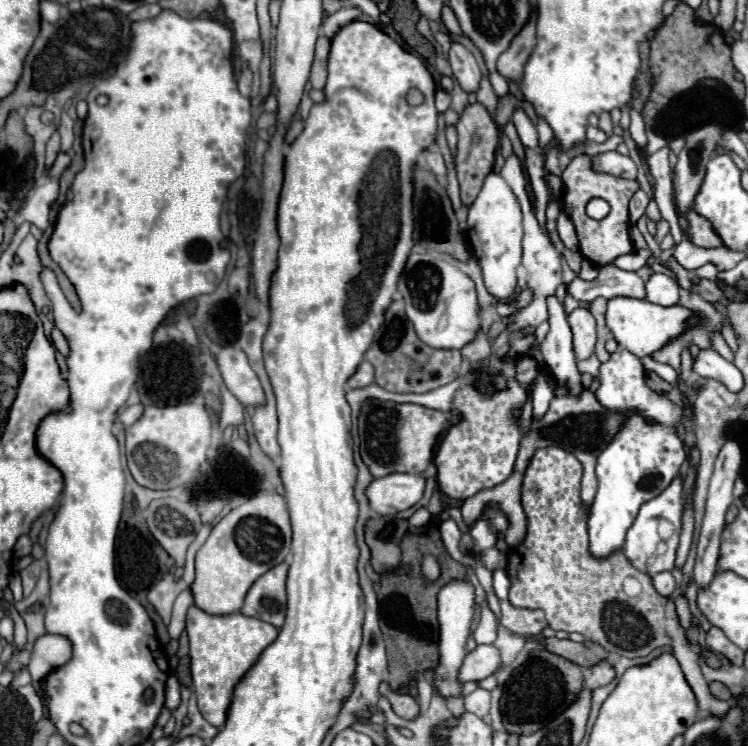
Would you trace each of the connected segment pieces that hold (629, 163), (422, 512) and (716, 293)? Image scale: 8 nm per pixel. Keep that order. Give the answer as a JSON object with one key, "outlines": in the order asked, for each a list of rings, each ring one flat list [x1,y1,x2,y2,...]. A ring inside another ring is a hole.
{"outlines":[[[616,151,596,155,596,157,592,157,592,161,594,161,594,169,602,171,602,173,610,173,610,175,624,177,624,179,636,179,636,175,638,175,634,161]],[[421,507,415,511,415,513,409,518,408,522,411,526,426,526,432,519,431,513,424,507]],[[700,279,700,283,698,283,698,285,694,285,694,287,692,287,692,291,694,291,694,293,698,293,704,301,708,301,708,303,712,303,712,305,720,303,720,305,728,307,728,303,730,303,730,301,726,299,724,291,718,287,718,283,708,281,708,279]]]}

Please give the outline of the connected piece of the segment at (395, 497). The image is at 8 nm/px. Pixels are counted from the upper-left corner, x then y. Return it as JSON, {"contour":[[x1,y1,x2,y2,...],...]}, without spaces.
{"contour":[[392,473,388,477,374,479,366,491,370,507,380,515,396,515,414,507,426,489,424,475]]}

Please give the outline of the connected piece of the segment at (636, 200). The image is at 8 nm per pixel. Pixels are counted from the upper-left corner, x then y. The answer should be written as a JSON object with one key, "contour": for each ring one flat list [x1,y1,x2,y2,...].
{"contour":[[638,189,638,191,634,193,634,197,632,197,632,201,630,201,630,223,636,223,638,217,644,215,648,201,650,201,650,197,648,197,642,189]]}

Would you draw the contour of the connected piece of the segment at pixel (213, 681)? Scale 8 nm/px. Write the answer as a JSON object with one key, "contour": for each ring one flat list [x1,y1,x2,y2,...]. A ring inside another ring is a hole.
{"contour":[[192,605,186,617,186,633,190,639,191,686,198,697,198,708,210,725,222,727,226,721,234,685,256,663,260,653,276,639,278,629,274,625,268,625,266,621,246,617,242,613,208,615]]}

